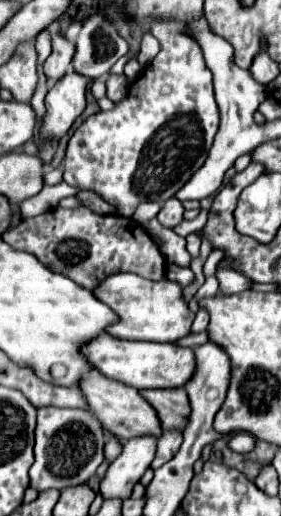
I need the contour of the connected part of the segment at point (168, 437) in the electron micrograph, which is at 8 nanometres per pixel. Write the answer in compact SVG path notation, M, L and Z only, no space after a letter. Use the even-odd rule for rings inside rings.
M171 430L171 432L163 432L163 436L159 438L159 442L157 442L157 454L155 454L155 460L153 460L153 468L159 468L159 466L163 466L165 462L169 462L175 454L177 454L177 450L179 450L179 446L181 446L181 440L183 440L183 436L181 436L181 432L177 432L177 430Z

